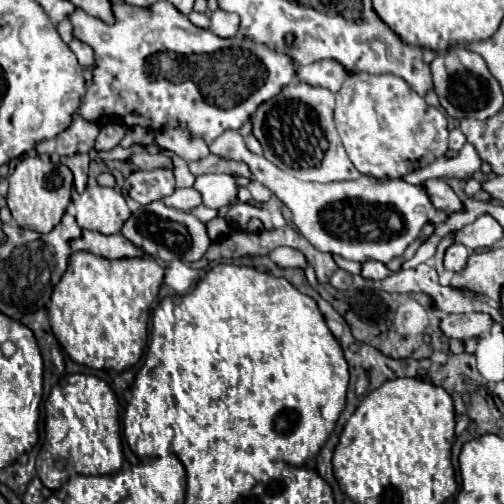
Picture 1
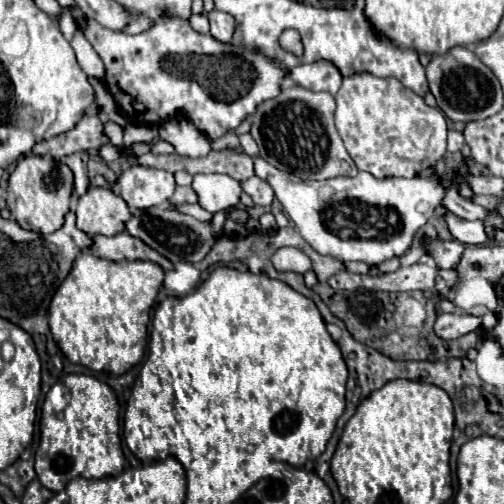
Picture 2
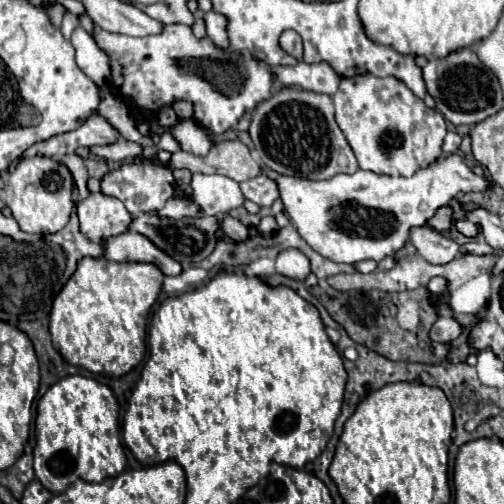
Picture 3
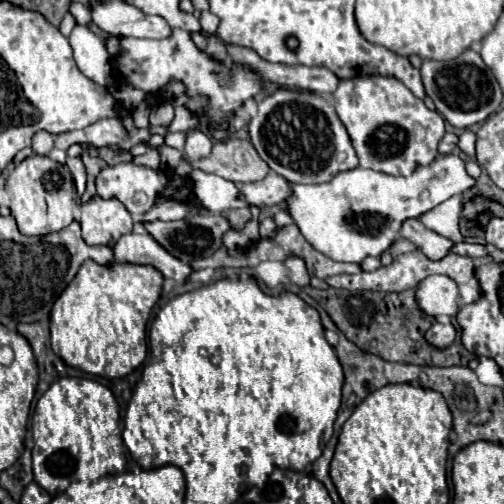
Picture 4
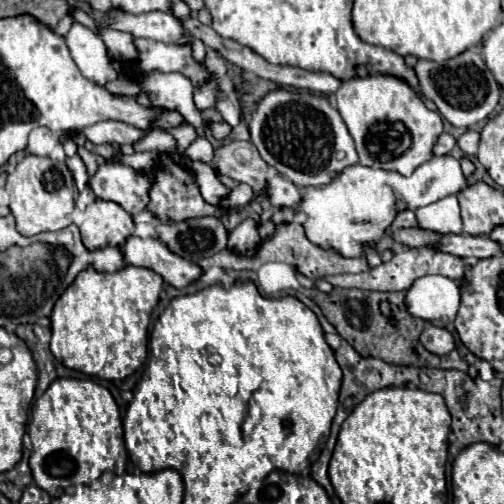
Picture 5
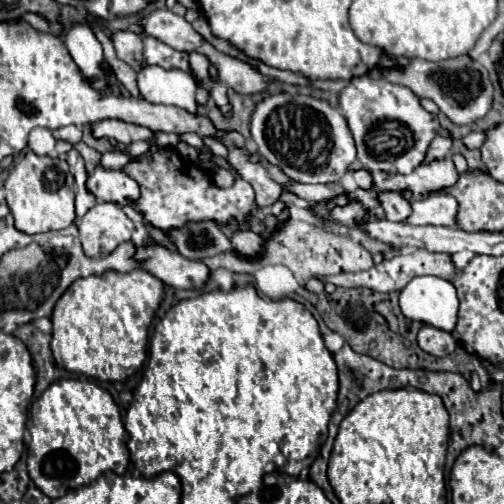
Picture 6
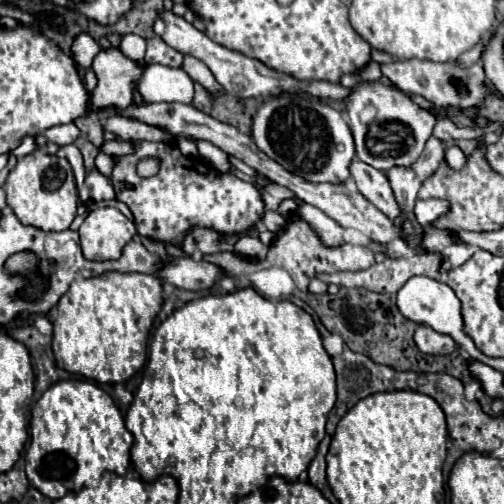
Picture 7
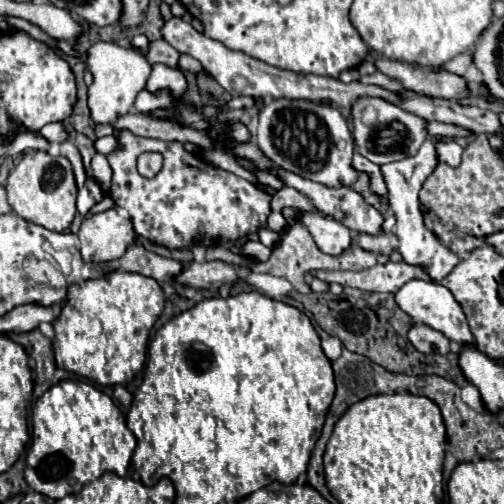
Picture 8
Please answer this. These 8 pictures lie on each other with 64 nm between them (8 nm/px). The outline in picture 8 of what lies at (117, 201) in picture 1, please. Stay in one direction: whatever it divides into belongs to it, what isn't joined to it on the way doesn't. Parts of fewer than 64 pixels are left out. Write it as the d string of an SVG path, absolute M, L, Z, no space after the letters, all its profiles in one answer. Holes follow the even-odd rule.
M114 206L86 218L80 224L78 238L82 244L82 258L86 262L108 262L126 252L128 244L134 242L136 232L128 212Z

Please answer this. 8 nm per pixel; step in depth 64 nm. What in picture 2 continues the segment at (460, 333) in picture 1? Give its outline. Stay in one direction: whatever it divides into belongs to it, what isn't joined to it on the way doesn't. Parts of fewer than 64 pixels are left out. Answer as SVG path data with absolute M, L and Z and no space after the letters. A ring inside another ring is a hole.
M440 314L434 332L444 340L454 340L482 328L482 318L474 314Z

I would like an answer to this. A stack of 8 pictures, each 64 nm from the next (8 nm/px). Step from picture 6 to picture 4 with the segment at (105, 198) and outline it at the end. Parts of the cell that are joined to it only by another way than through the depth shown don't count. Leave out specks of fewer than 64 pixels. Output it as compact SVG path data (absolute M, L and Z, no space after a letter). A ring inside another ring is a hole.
M122 162L122 164L116 164L116 166L106 166L96 178L98 194L102 198L112 198L112 196L118 198L126 206L126 210L136 218L146 214L148 210L152 210L156 206L156 202L164 196L166 186L168 186L166 172L160 172L160 170L152 172L152 168L146 168L146 166L140 166L140 164L134 164L134 162Z

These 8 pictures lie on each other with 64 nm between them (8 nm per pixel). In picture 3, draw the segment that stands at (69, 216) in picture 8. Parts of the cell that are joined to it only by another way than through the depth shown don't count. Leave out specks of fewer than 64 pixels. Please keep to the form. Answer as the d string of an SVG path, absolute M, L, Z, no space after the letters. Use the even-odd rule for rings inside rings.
M46 156L22 158L16 164L16 170L10 174L4 188L6 206L12 210L12 216L16 218L18 226L24 232L32 234L52 234L68 224L74 204L72 190L74 190L74 178L70 170L64 164Z

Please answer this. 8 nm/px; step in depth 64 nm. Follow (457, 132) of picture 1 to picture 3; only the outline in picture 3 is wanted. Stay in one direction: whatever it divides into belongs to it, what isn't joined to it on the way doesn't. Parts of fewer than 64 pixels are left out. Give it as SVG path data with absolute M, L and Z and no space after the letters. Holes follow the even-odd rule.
M448 132L442 150L444 150L446 154L456 154L458 148L460 148L460 142L462 142L462 136L460 136L460 134L456 134L456 132Z

